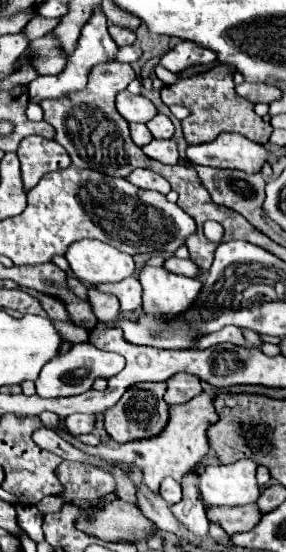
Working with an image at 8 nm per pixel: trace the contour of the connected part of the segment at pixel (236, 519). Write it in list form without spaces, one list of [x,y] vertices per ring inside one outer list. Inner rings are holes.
[[[256,504],[234,506],[234,508],[210,506],[206,510],[206,516],[208,516],[208,522],[218,524],[228,536],[234,536],[238,532],[248,532],[262,518],[262,514],[260,514],[260,510],[258,510]]]

